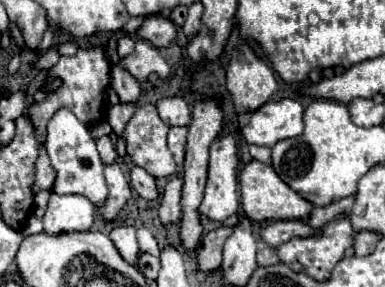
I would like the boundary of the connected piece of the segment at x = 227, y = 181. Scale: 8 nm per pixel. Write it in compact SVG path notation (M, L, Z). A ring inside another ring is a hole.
M226 135L210 145L210 169L206 195L200 205L200 213L208 215L212 221L224 221L238 211L238 147L236 137Z

